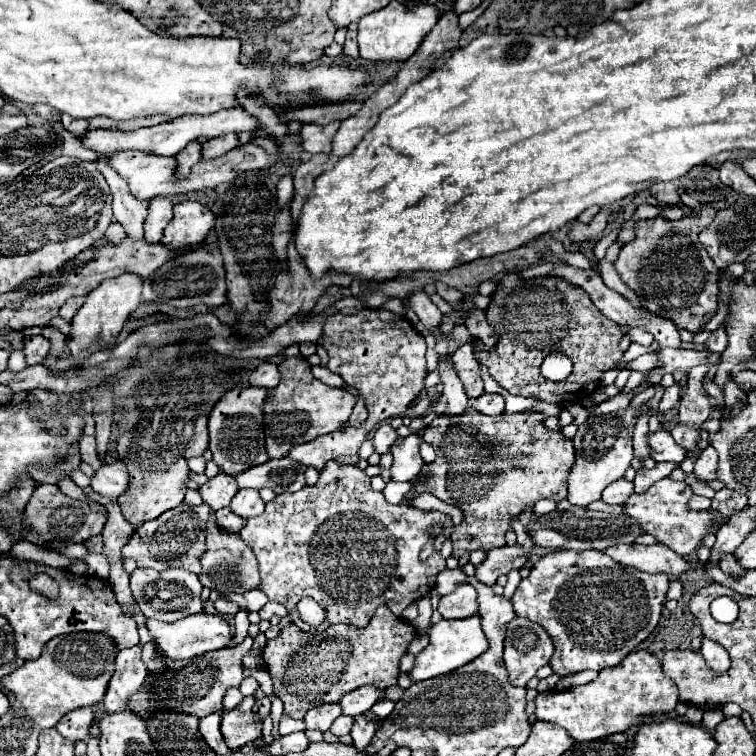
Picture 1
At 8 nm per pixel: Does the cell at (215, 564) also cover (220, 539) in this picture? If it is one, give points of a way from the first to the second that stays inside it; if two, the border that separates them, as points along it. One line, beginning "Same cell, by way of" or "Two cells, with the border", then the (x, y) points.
Same cell, by way of (220, 554), (230, 558), (235, 551)

